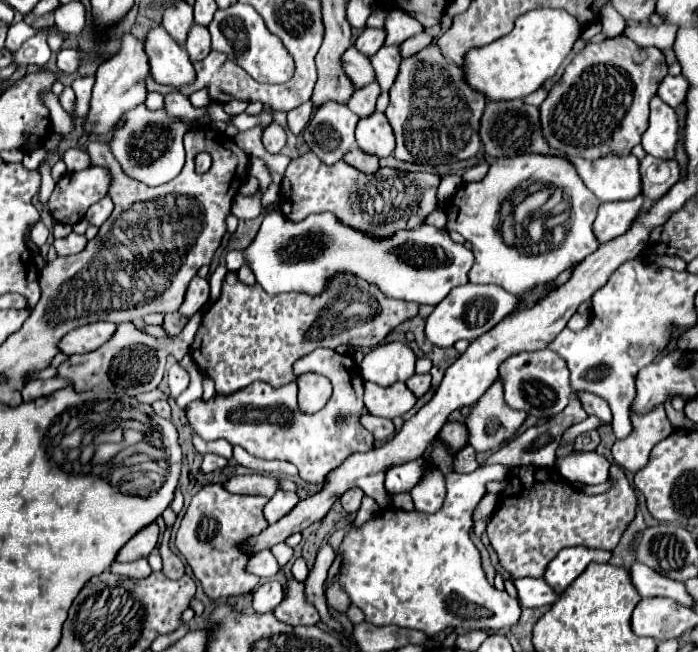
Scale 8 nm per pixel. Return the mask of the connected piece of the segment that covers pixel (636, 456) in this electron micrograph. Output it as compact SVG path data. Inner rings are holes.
M662 405L652 407L648 413L630 411L630 421L632 433L626 439L614 443L612 455L620 467L636 473L640 467L646 465L652 447L660 439L668 437L668 433L674 431L674 427L668 421Z

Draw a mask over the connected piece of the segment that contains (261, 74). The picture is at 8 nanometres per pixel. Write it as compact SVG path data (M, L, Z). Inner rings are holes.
M236 3L232 7L218 9L208 29L212 35L212 49L226 53L258 83L286 83L292 79L292 71L294 71L292 57L288 55L280 39L276 39L276 35L272 35L264 27L264 21L260 19L260 15L256 15L254 7Z

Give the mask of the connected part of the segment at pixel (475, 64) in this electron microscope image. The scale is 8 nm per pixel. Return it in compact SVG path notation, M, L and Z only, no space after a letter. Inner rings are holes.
M534 9L534 11L528 11L520 19L516 19L516 25L514 25L510 35L490 43L488 47L472 49L466 55L464 71L466 71L468 85L472 89L484 93L486 99L524 99L526 95L540 89L544 85L544 81L548 81L550 77L556 75L558 67L568 57L568 53L572 51L572 47L580 39L580 35L582 35L580 21L564 9Z

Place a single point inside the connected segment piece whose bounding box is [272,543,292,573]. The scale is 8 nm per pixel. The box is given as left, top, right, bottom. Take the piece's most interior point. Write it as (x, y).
(283, 553)

